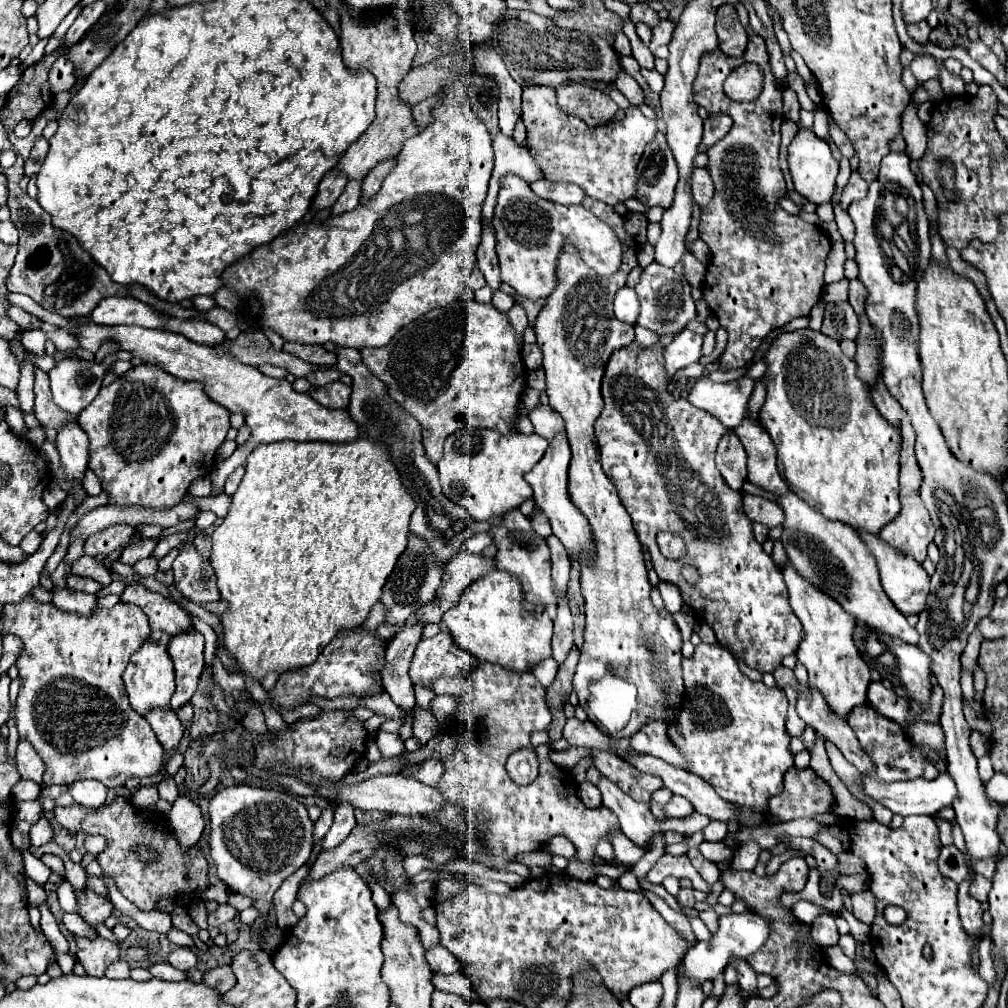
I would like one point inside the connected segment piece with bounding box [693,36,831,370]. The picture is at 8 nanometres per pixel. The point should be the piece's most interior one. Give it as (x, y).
(767, 266)

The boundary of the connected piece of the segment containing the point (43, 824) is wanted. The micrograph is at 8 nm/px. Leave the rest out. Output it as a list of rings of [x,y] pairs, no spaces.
[[[41,820],[39,824],[31,826],[29,840],[31,840],[31,846],[33,848],[39,848],[39,846],[47,844],[51,838],[53,838],[53,828],[51,828],[51,824],[47,820]]]

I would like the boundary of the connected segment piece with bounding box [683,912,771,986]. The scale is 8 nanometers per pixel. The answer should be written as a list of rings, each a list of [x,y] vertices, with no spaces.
[[[743,912],[743,914],[719,916],[719,930],[711,936],[711,940],[697,942],[685,954],[683,974],[697,986],[701,986],[707,980],[715,980],[715,976],[719,976],[725,970],[731,956],[735,956],[739,960],[747,960],[747,956],[759,952],[759,948],[763,948],[763,944],[767,942],[769,932],[771,932],[771,920],[767,920],[767,918],[759,916],[759,914]]]

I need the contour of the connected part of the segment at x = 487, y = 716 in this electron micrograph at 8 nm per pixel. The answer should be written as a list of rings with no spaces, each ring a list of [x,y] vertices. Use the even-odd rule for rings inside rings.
[[[479,662],[479,666],[471,672],[467,670],[467,680],[471,682],[471,694],[459,697],[457,715],[449,727],[458,742],[457,752],[451,754],[443,766],[445,774],[437,788],[443,792],[447,804],[441,812],[431,814],[431,820],[439,820],[439,824],[447,830],[463,830],[481,836],[487,840],[491,848],[489,854],[473,854],[475,862],[481,862],[489,868],[503,870],[511,856],[521,852],[533,852],[545,846],[551,836],[563,834],[575,846],[575,858],[569,860],[567,876],[581,882],[593,882],[595,872],[595,846],[599,840],[611,838],[613,830],[621,830],[615,816],[607,812],[607,808],[585,808],[575,792],[575,780],[563,778],[561,770],[549,760],[551,748],[547,744],[539,744],[535,748],[539,760],[539,776],[533,784],[517,786],[507,770],[505,762],[509,754],[515,750],[529,746],[529,734],[533,730],[545,730],[551,724],[551,712],[545,706],[545,688],[531,672],[513,672],[503,666]],[[472,724],[478,726],[472,728]],[[468,729],[481,729],[485,740],[481,742],[481,734],[475,744],[462,737],[475,736],[468,734]]]

